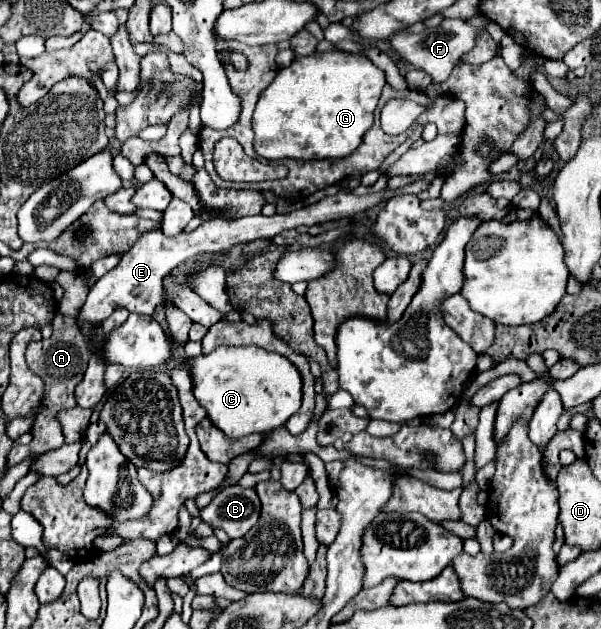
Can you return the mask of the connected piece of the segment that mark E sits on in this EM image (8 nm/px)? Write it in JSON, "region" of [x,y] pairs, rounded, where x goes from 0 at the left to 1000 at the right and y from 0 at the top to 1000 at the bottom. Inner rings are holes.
{"region":[[[696,285],[696,288],[682,288],[679,294],[666,297],[666,300],[636,300],[629,307],[616,307],[606,313],[592,313],[592,310],[579,310],[572,304],[566,304],[556,313],[539,313],[529,323],[509,326],[502,332],[483,335],[476,342],[453,342],[453,345],[439,345],[439,342],[423,342],[423,345],[403,345],[396,351],[369,351],[369,348],[356,348],[356,351],[343,351],[336,355],[326,367],[319,370],[300,370],[296,377],[276,377],[270,370],[270,364],[253,364],[236,370],[236,377],[230,377],[230,383],[220,390],[216,399],[210,399],[203,405],[203,412],[196,415],[196,421],[180,431],[170,444],[160,447],[160,453],[150,459],[146,475],[133,494],[130,510],[136,507],[150,507],[156,514],[170,514],[176,504],[186,501],[186,494],[193,488],[210,488],[216,498],[236,498],[236,501],[253,501],[260,485],[270,482],[275,486],[276,498],[281,498],[283,534],[293,544],[311,544],[313,529],[321,517],[319,509],[301,493],[291,490],[285,480],[270,472],[270,444],[293,428],[303,415],[319,412],[323,405],[336,402],[336,399],[376,399],[386,396],[389,390],[409,390],[423,380],[436,380],[436,377],[456,377],[473,364],[493,364],[499,358],[519,361],[519,358],[536,358],[546,351],[562,351],[562,348],[576,348],[576,345],[592,345],[612,332],[619,332],[629,323],[642,323],[652,313],[662,310],[696,310],[702,300],[712,300],[715,291],[709,285]]]}

